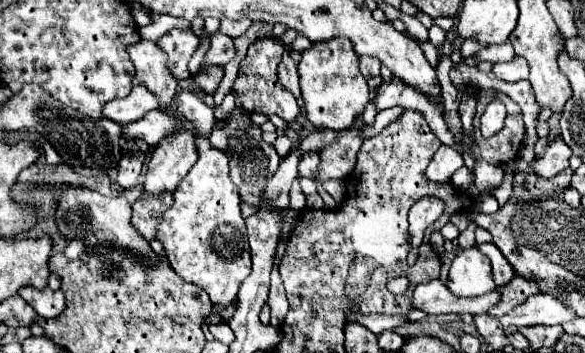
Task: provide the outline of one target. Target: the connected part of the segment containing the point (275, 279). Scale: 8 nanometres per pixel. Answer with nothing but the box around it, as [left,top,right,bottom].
[268,256,288,328]

